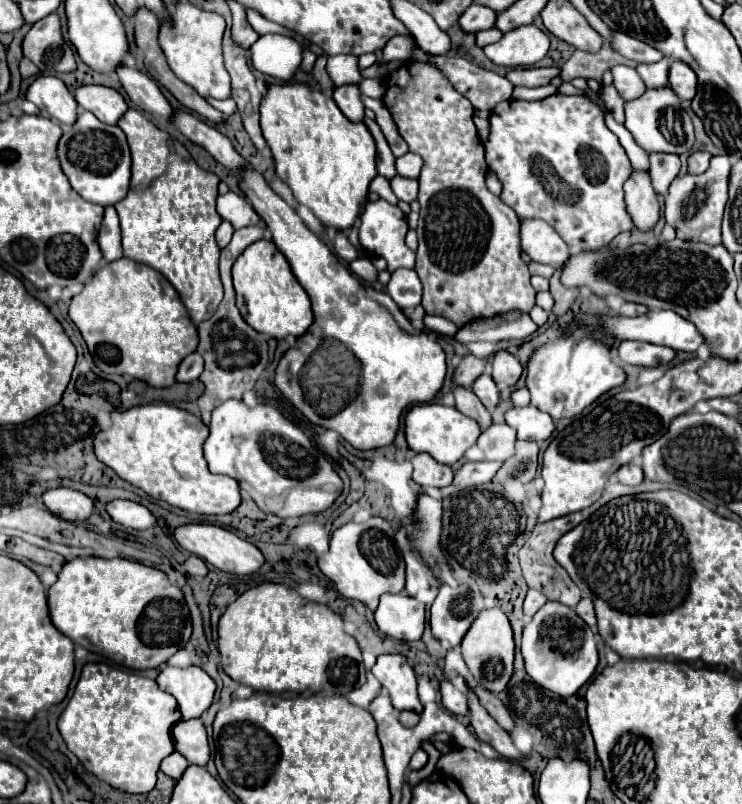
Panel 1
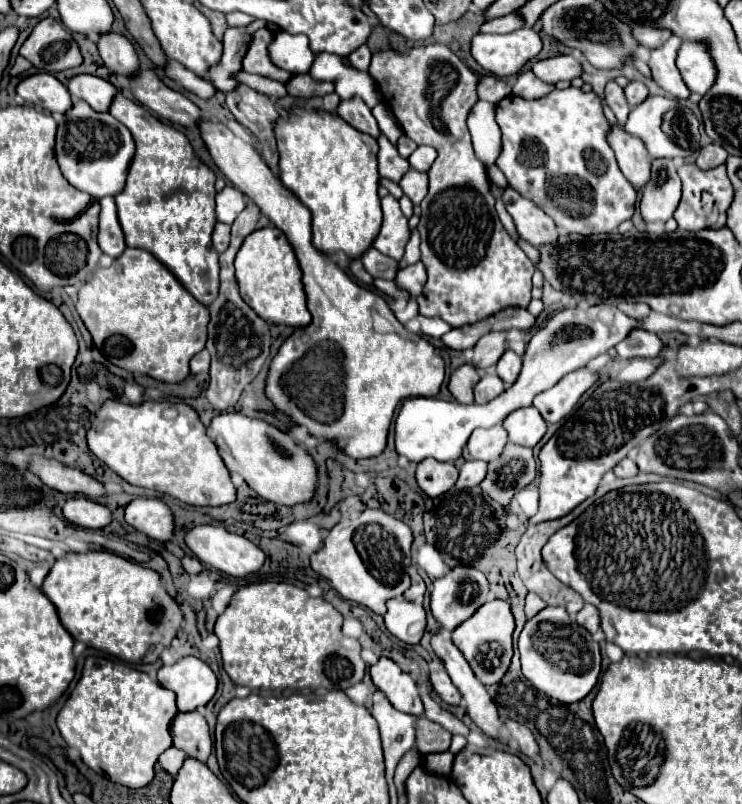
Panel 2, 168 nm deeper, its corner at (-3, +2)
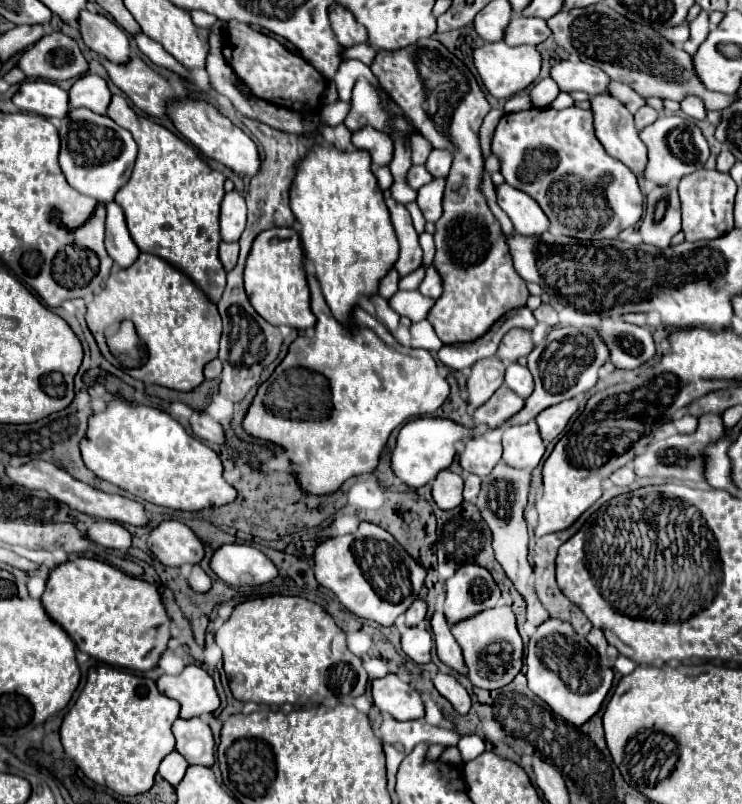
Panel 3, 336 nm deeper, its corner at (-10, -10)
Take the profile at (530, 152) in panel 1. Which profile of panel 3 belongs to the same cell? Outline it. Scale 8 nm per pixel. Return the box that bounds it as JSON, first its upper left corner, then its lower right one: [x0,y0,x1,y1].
[492,107,644,239]

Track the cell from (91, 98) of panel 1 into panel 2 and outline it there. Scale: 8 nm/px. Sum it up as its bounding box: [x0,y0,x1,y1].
[67,75,117,111]

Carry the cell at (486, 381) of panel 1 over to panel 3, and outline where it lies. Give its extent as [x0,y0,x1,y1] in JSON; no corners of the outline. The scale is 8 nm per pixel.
[474,383,524,429]

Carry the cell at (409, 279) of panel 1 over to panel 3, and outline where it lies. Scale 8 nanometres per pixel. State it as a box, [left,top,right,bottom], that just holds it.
[420,267,442,299]

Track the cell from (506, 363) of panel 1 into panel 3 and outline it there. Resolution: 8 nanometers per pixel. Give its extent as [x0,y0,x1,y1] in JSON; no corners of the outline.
[506,363,534,399]

